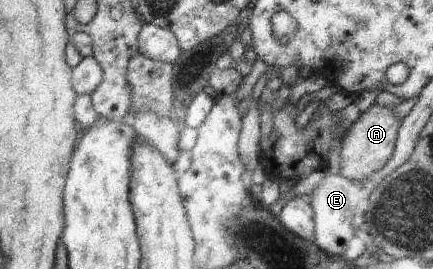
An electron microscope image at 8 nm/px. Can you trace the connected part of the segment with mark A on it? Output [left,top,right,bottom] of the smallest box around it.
[343,104,403,181]

